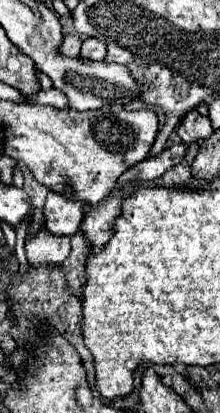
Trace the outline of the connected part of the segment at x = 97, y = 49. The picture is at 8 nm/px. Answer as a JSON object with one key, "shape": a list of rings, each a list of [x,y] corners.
{"shape":[[[89,38],[83,42],[83,48],[81,48],[81,54],[85,60],[103,60],[105,58],[105,42],[103,40],[97,40],[97,38]]]}

